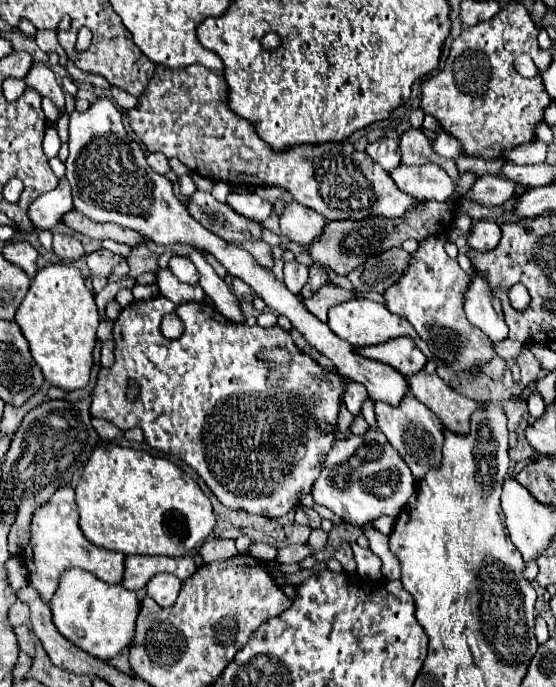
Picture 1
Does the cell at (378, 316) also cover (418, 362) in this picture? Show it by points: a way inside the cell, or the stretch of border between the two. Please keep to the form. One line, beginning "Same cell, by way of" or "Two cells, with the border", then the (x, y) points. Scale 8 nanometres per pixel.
Two cells, with the border (354, 347), (364, 348), (367, 346), (375, 346), (375, 344), (384, 344), (385, 342), (395, 341), (395, 338), (409, 337), (426, 355), (428, 360)

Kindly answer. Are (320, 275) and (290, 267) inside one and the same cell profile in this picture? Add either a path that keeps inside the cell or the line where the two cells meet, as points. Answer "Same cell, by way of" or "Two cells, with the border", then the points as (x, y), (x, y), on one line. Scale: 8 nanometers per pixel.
Two cells, with the border (299, 296), (301, 288), (303, 288), (303, 286), (307, 283), (308, 280), (308, 268)

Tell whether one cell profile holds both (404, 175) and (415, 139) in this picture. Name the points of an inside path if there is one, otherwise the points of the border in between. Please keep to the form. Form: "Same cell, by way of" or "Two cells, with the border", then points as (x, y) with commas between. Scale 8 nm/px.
Two cells, with the border (400, 164), (425, 165), (433, 163), (443, 168), (454, 180), (457, 180), (457, 176), (460, 173)

